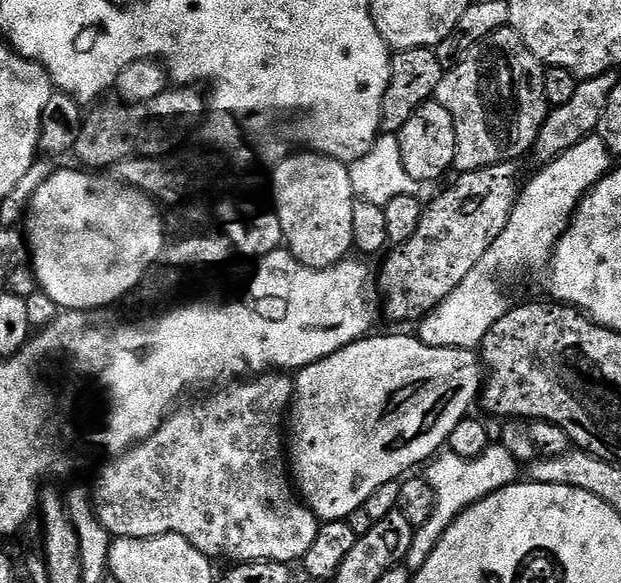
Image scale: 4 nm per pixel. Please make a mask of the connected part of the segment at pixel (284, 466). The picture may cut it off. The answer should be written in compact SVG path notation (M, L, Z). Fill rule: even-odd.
M274 370L264 374L254 375L252 378L241 378L236 382L226 383L218 387L202 404L185 404L169 413L162 420L161 425L153 434L134 444L127 451L114 455L97 472L97 477L91 481L93 505L98 519L109 531L113 538L155 538L163 534L179 534L195 546L203 555L210 558L230 556L233 562L264 562L274 560L276 564L292 565L293 560L304 561L307 550L311 550L311 542L315 542L315 534L319 527L316 514L308 508L301 499L294 481L291 479L291 469L287 463L287 413L293 402L294 381L288 375Z

